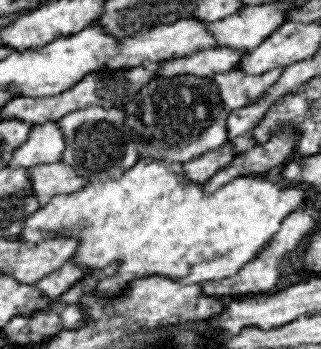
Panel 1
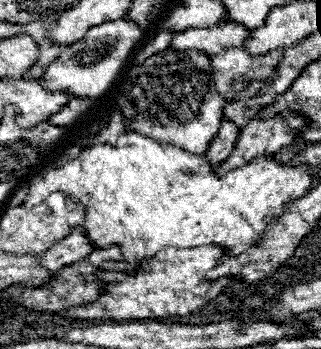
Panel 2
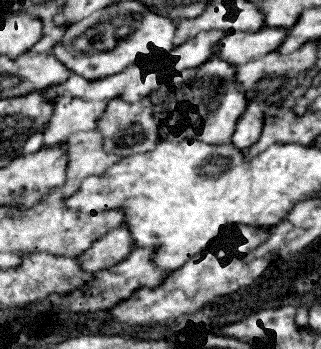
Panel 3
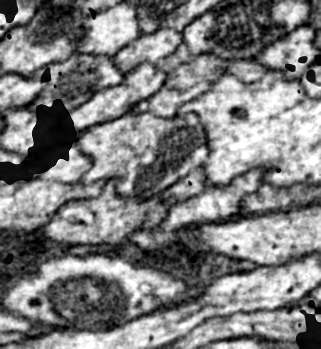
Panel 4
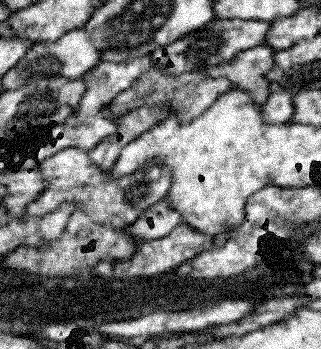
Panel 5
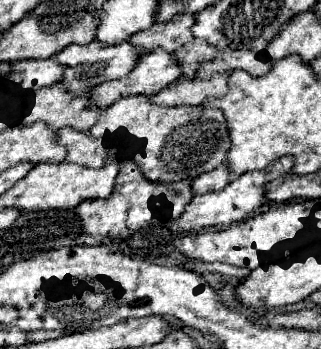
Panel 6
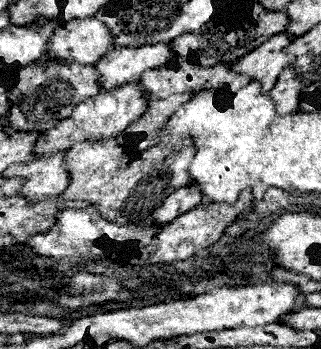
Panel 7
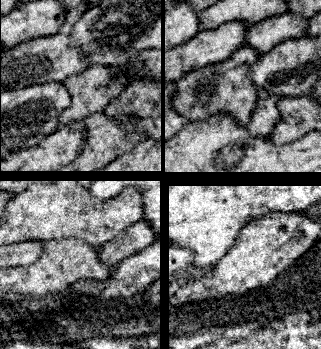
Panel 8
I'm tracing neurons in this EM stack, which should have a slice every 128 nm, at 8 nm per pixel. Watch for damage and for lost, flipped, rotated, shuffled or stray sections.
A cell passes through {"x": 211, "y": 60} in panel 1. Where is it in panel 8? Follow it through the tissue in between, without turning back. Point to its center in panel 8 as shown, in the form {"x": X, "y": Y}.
{"x": 264, "y": 36}

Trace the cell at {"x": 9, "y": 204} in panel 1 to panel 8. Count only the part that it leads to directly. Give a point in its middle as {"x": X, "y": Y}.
{"x": 65, "y": 146}

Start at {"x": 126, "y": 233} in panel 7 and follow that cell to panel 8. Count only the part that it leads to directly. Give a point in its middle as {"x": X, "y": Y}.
{"x": 64, "y": 262}

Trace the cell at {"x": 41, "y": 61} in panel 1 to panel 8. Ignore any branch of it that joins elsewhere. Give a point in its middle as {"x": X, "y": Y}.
{"x": 143, "y": 17}

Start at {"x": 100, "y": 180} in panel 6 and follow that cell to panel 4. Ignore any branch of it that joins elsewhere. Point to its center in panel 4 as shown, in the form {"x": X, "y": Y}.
{"x": 25, "y": 205}

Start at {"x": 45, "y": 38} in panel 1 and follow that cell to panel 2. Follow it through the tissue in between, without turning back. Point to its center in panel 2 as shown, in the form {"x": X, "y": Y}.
{"x": 110, "y": 4}

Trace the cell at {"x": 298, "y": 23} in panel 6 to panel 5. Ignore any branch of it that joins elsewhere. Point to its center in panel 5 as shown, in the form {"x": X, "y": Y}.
{"x": 248, "y": 71}

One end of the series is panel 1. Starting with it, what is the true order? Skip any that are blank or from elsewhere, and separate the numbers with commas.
1, 2, 3, 8, 5, 7, 4, 6

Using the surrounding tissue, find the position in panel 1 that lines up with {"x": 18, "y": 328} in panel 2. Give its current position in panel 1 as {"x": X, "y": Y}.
{"x": 46, "y": 343}

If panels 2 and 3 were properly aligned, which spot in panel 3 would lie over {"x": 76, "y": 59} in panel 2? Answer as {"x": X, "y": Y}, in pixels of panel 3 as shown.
{"x": 60, "y": 50}

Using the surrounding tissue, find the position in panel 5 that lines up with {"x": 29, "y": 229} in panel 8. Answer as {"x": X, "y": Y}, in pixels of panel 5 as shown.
{"x": 32, "y": 220}

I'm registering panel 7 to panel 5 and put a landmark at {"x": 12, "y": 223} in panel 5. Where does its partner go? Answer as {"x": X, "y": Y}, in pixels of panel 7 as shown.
{"x": 4, "y": 229}

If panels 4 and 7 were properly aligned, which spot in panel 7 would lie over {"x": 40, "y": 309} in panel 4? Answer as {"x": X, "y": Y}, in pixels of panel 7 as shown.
{"x": 38, "y": 306}

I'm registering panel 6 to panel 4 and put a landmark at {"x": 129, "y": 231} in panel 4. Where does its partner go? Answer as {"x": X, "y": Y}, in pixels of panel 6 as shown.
{"x": 134, "y": 234}

